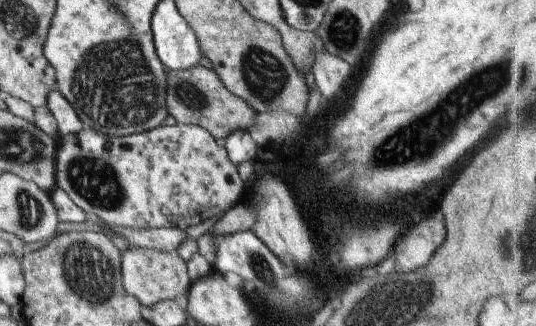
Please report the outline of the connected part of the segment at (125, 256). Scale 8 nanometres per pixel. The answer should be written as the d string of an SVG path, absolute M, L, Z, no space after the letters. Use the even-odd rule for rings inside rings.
M130 247L121 252L121 283L123 289L133 296L142 307L153 305L164 299L181 300L189 289L192 280L186 275L183 258L177 249L159 251Z

